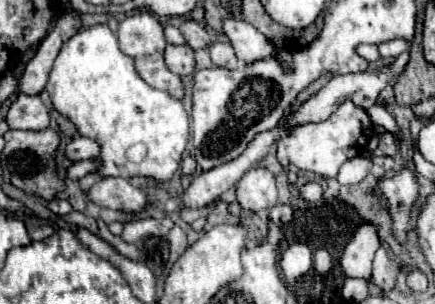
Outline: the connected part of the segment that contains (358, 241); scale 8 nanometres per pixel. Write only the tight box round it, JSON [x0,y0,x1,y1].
[340,222,380,278]

